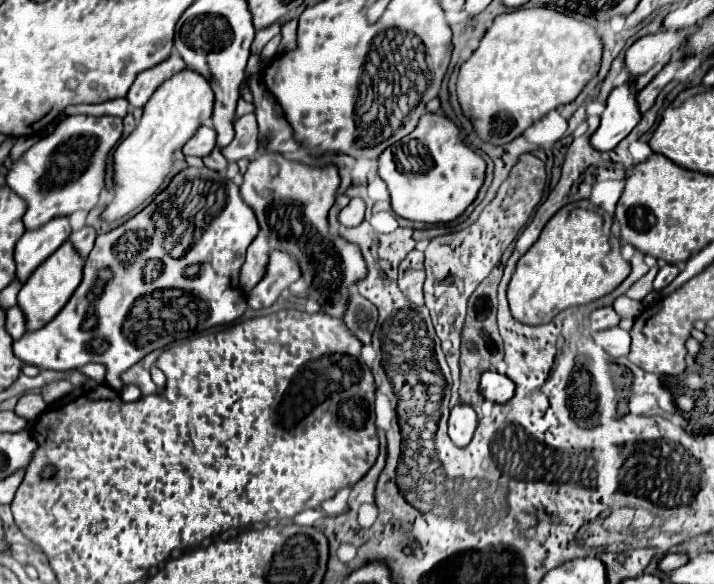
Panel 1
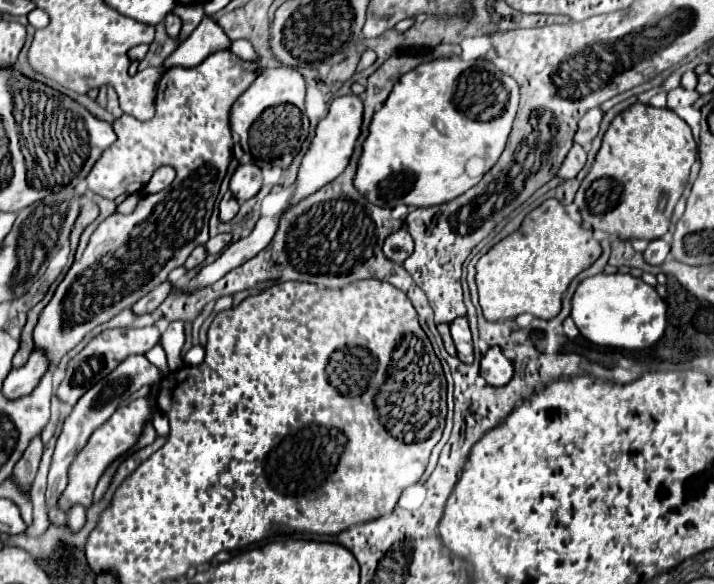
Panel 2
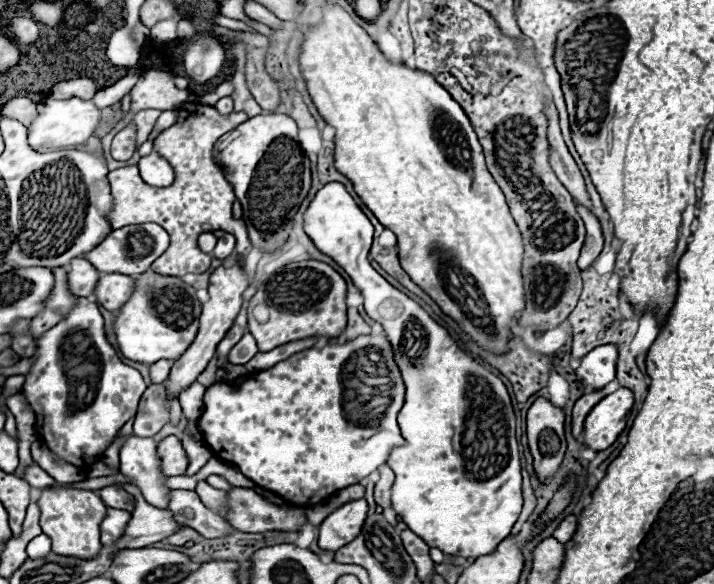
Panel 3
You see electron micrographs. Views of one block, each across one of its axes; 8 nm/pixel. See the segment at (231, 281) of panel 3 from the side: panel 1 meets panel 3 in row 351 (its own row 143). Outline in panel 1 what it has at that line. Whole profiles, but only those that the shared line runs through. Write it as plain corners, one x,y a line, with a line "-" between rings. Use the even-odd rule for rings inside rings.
202,126
186,144
184,144
184,154
186,156
208,156
216,146
216,132
210,126

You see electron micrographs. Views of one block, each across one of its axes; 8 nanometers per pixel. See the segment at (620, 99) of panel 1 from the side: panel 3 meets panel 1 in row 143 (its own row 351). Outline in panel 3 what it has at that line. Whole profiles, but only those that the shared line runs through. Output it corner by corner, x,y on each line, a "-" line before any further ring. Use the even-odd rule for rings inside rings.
616,344
598,346
582,358
582,364
576,368
576,376
584,386
590,386
590,390
604,388
616,376
616,362
618,362

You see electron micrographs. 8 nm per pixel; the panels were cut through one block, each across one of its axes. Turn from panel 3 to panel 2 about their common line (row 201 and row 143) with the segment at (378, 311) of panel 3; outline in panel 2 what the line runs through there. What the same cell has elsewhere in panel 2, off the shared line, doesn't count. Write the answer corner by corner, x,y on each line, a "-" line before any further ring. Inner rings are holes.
356,94
338,96
330,104
328,114
316,126
316,136
312,140
310,150
306,152
306,156
302,160
298,180
294,184
294,192
292,192
288,206
298,202
300,198
314,194
318,188
332,182
346,168
346,164
354,152
354,142
360,136
360,124
362,124
362,98
360,96
356,96

